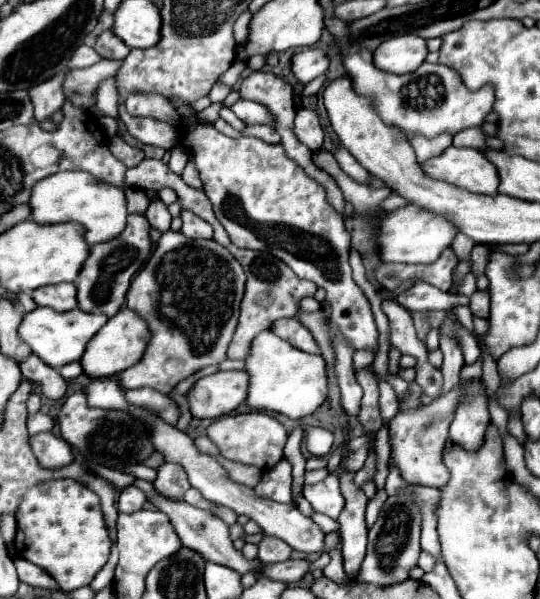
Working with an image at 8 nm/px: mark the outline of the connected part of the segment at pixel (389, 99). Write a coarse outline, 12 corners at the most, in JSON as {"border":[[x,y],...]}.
{"border":[[341,51],[385,123],[435,137],[483,125],[495,87],[447,65],[395,75]]}

